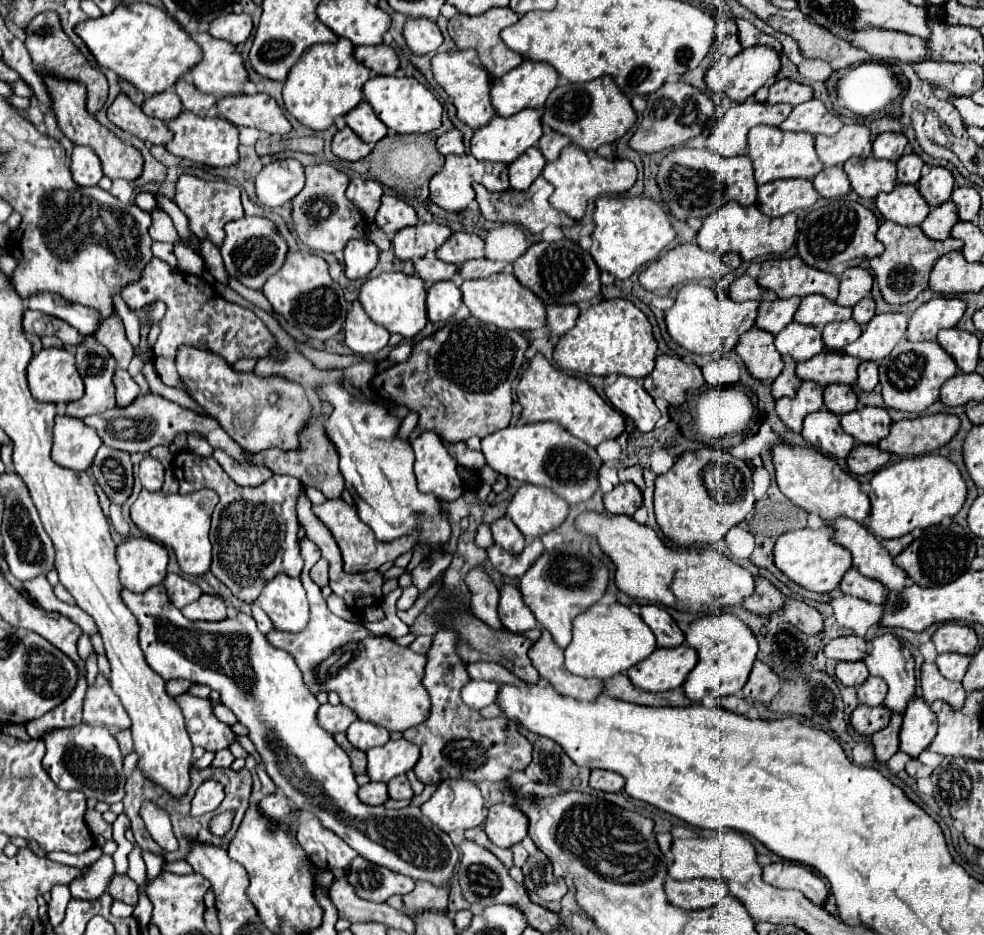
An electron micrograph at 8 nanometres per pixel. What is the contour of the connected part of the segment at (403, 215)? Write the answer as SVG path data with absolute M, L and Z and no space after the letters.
M383 194L381 208L377 210L375 222L391 238L397 230L401 230L405 226L415 226L419 222L419 218L417 218L417 212L407 202L399 200L397 196Z

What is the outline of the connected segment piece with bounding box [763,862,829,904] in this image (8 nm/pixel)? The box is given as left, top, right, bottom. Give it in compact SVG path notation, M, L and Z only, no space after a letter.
M771 862L763 868L763 880L775 888L791 888L803 892L813 904L823 904L827 900L825 882L809 872L801 864L793 862Z

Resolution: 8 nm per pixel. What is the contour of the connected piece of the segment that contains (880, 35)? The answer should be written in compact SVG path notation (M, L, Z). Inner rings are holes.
M869 28L863 32L853 32L851 42L867 50L877 60L901 60L911 64L929 60L927 40L921 36L909 36L905 32Z

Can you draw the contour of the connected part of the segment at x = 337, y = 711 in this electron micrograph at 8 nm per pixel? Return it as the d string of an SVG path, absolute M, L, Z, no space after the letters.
M323 704L317 712L317 718L319 718L321 728L335 734L335 732L345 732L349 728L349 724L353 724L357 720L357 714L349 708L345 708L343 704L339 704L339 706Z

